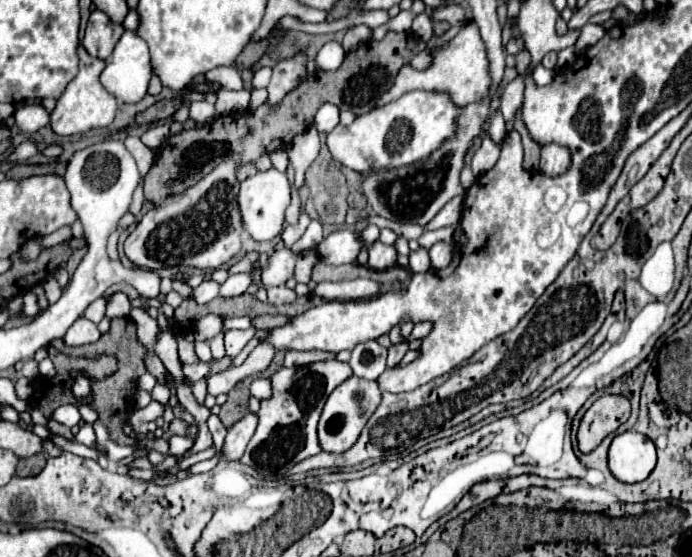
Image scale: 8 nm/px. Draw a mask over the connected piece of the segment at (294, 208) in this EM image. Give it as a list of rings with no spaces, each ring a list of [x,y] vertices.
[[[293,189],[293,193],[291,193],[291,205],[289,205],[287,213],[285,213],[285,221],[287,221],[287,223],[295,223],[295,221],[297,221],[297,217],[299,217],[299,207],[301,207],[299,195],[297,195],[297,191]]]

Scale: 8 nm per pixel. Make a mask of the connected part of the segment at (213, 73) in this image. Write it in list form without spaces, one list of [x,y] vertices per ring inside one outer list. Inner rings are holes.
[[[217,67],[205,73],[207,81],[217,81],[227,89],[241,89],[241,77],[233,67]]]

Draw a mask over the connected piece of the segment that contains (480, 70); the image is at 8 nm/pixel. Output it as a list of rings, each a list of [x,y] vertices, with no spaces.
[[[469,21],[469,25],[461,27],[461,31],[455,35],[455,39],[449,43],[449,47],[445,47],[441,51],[431,51],[431,53],[435,59],[431,69],[415,71],[411,65],[405,65],[399,71],[393,87],[379,99],[377,105],[381,107],[381,105],[401,97],[405,91],[413,91],[413,89],[429,89],[435,93],[449,93],[449,99],[459,107],[485,97],[485,93],[489,91],[489,85],[491,85],[491,79],[487,73],[489,63],[487,63],[487,53],[485,53],[485,45],[481,41],[479,29],[473,21]]]

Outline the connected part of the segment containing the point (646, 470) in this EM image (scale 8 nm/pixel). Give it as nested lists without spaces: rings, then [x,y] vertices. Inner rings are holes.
[[[637,431],[617,435],[609,447],[609,469],[623,483],[639,483],[655,469],[657,451],[653,441]]]

